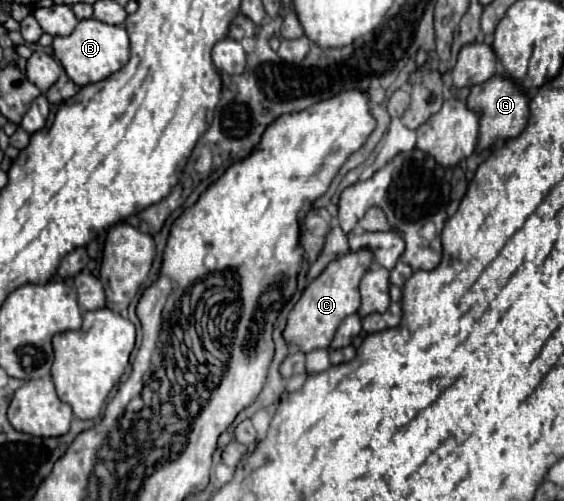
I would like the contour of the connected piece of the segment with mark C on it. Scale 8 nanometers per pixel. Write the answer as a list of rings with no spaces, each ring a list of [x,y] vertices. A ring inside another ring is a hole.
[[[349,252],[337,260],[333,260],[321,276],[317,276],[301,294],[299,302],[293,306],[287,318],[287,326],[283,330],[283,338],[287,344],[295,344],[301,352],[311,350],[327,350],[329,342],[337,326],[349,316],[359,310],[359,280],[367,272],[373,256],[371,252]]]

